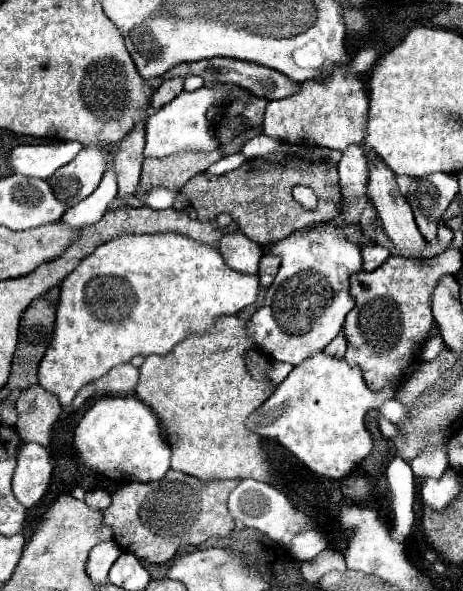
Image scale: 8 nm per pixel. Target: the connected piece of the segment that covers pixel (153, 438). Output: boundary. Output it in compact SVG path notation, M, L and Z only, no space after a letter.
M133 395L125 399L99 399L79 421L73 443L83 467L115 481L159 481L169 471L171 451L161 437L159 421L153 411Z

